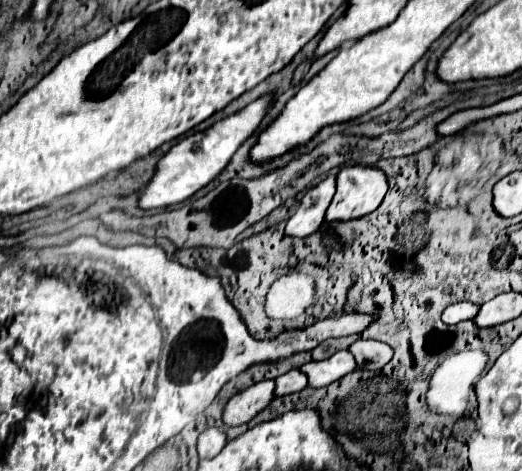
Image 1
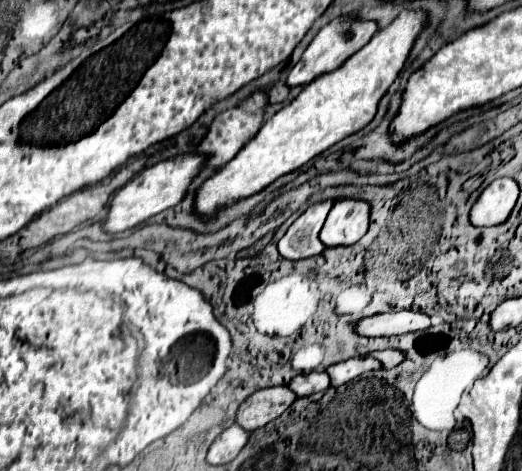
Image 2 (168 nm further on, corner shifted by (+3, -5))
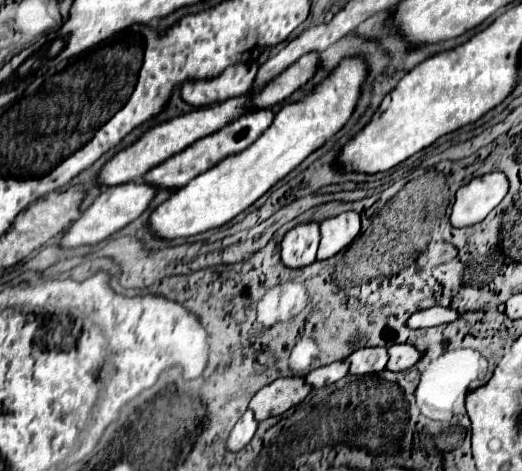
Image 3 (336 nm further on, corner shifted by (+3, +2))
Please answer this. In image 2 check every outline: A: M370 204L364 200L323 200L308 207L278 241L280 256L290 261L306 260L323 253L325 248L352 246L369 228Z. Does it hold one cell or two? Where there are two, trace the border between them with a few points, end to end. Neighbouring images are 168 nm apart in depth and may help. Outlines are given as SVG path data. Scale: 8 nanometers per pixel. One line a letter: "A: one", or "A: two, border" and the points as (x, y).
A: two, border (333, 202), (318, 233), (318, 238), (325, 247)

